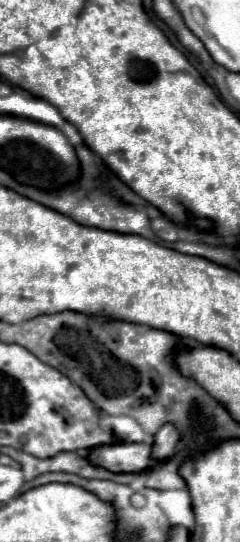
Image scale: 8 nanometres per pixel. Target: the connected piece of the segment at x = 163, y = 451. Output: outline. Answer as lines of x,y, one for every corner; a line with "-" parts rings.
164,424
156,438
154,438
154,450
152,450
152,456
156,460
166,460
170,458
174,452
176,452
176,446
180,442
180,432
174,424

